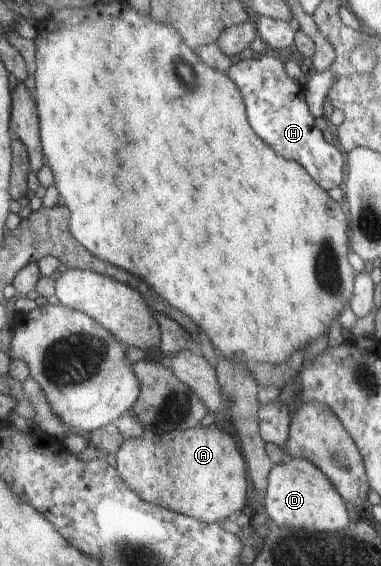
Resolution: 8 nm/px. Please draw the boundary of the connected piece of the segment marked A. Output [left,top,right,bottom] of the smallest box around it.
[115,426,247,524]

